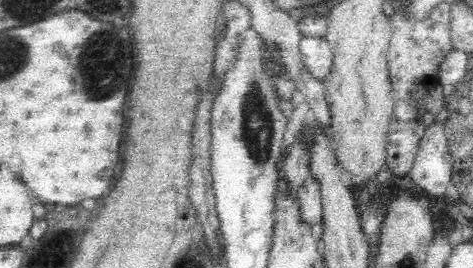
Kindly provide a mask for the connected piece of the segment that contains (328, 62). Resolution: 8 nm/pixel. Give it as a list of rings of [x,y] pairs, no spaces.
[[[303,37],[300,52],[302,63],[312,77],[322,82],[330,75],[334,55],[326,39]]]

